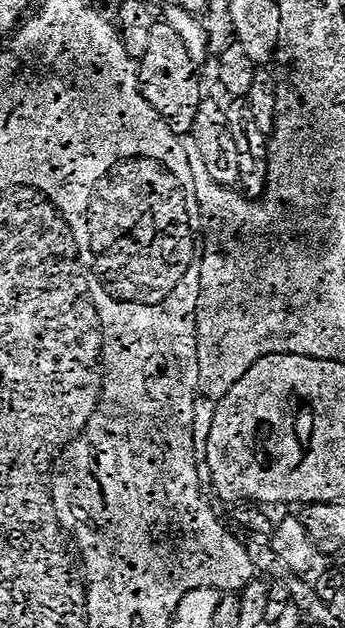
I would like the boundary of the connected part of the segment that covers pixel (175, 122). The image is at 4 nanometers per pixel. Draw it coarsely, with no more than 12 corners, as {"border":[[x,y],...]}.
{"border":[[153,25],[139,57],[143,99],[178,138],[203,94],[185,41]]}

